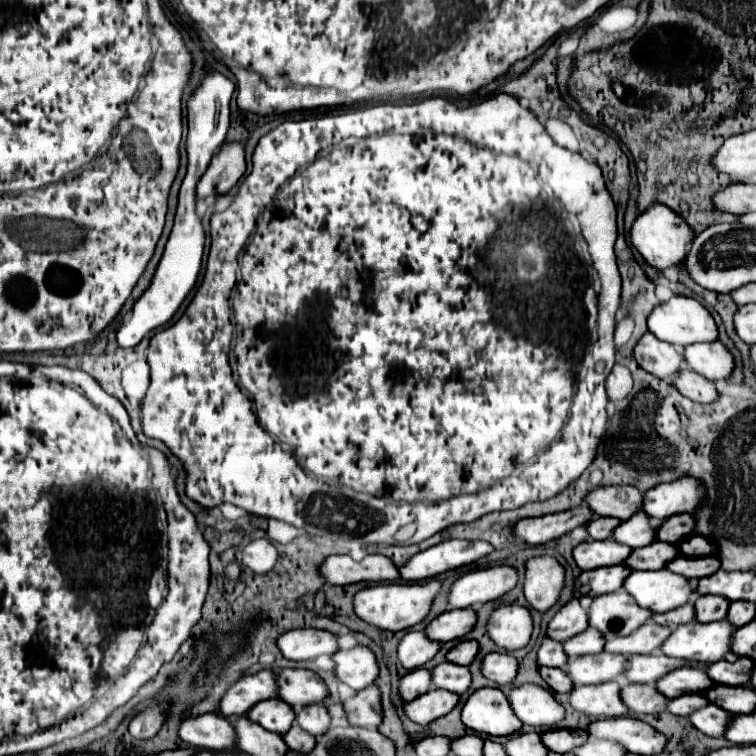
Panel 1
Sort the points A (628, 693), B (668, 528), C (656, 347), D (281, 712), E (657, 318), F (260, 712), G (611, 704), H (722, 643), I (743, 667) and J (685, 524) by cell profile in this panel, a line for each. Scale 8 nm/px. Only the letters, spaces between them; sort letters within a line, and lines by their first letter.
A
B J
C
D F
E
G
H
I

